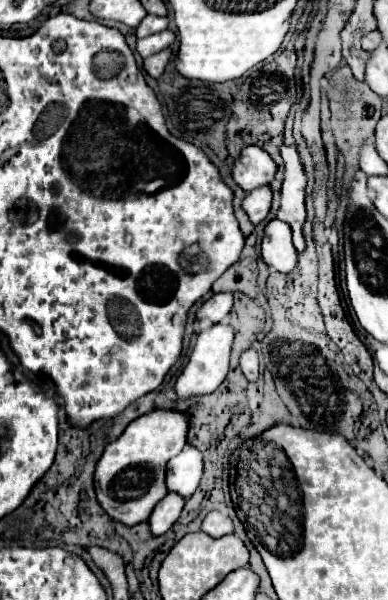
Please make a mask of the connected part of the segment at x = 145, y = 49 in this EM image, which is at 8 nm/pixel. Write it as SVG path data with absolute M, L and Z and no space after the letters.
M164 30L164 32L158 32L158 34L152 34L148 38L142 38L138 40L136 44L136 52L142 56L142 58L148 58L148 56L154 56L158 54L160 50L164 48L170 48L176 40L176 34L172 30Z

